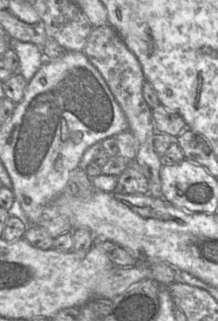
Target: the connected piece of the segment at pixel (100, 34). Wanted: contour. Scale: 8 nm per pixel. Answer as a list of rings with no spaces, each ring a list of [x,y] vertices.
[[[110,24],[93,27],[87,38],[84,54],[89,62],[100,72],[114,98],[124,112],[129,131],[137,140],[137,155],[134,163],[141,169],[148,181],[148,193],[152,197],[162,199],[160,170],[161,157],[154,149],[153,139],[156,131],[151,108],[144,100],[142,87],[145,81],[142,67],[135,54],[128,48],[121,35]]]

